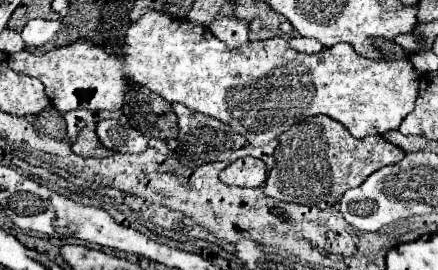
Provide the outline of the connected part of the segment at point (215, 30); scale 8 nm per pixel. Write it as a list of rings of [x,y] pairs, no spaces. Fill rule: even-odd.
[[[218,16],[212,24],[210,24],[210,32],[220,38],[228,48],[236,48],[236,46],[244,46],[248,44],[248,24],[244,20],[238,18],[226,18],[226,16]]]

